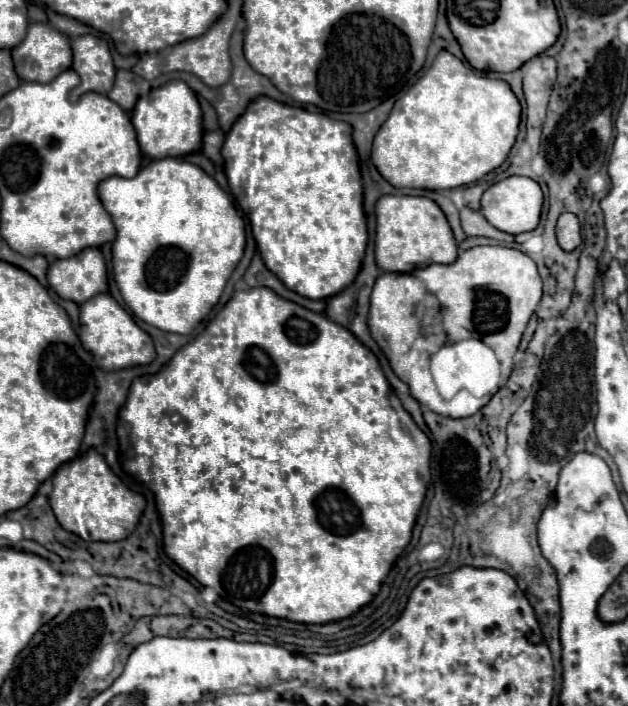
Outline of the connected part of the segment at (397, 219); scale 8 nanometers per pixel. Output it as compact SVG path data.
M383 195L375 205L375 217L375 261L383 271L409 273L415 269L423 269L431 263L449 265L457 259L457 243L453 239L451 227L443 211L429 197Z

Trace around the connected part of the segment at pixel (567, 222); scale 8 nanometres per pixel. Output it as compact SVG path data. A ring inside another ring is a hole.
M561 213L557 221L557 241L565 251L573 251L581 243L581 227L573 213Z

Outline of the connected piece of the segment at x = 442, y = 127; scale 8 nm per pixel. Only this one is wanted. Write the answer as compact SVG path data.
M441 51L409 93L393 105L393 111L373 139L371 161L393 187L453 189L469 185L505 161L517 137L519 115L521 105L505 81L489 79L487 75L477 73L471 65L453 57L449 51Z

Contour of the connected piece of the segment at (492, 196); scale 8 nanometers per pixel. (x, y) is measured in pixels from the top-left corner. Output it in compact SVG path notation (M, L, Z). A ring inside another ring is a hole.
M511 175L495 185L491 185L483 197L481 197L481 213L483 217L497 227L499 231L511 233L511 235L519 235L525 231L533 231L539 223L539 215L541 215L541 207L543 207L543 193L541 187L537 185L537 181L523 177L523 175Z

